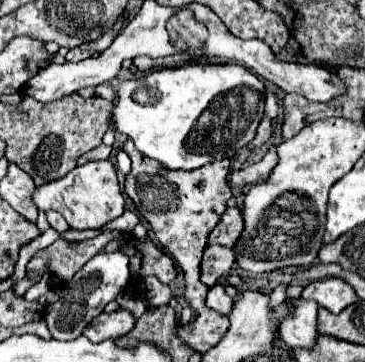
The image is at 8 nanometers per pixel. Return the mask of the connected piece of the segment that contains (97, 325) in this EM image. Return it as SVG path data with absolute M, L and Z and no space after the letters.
M117 308L111 314L101 312L101 316L97 316L87 328L85 328L85 336L93 342L101 342L101 340L115 340L119 336L125 336L135 324L135 316L125 310L125 308Z

